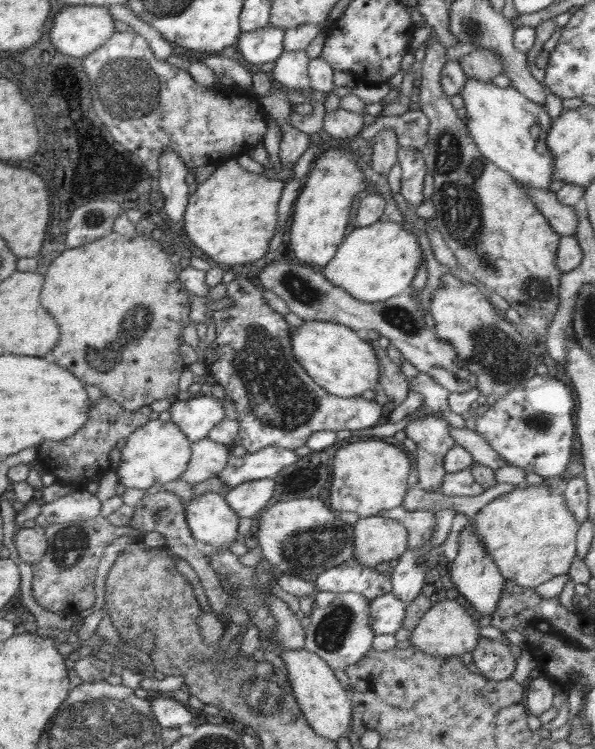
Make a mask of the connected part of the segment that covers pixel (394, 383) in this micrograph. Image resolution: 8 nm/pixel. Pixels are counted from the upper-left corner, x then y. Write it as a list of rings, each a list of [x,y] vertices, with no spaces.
[[[369,339],[368,341],[373,346],[375,355],[379,360],[379,366],[381,366],[379,368],[380,386],[382,386],[382,390],[384,390],[390,401],[396,402],[396,406],[398,406],[410,394],[409,379],[402,373],[400,367],[392,362],[388,354],[384,353],[378,342]]]

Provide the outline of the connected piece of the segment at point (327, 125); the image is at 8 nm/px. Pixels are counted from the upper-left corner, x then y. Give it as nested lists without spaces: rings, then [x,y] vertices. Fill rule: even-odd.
[[[342,107],[326,112],[323,116],[323,130],[330,137],[343,142],[360,135],[364,126],[364,119],[360,113],[353,113]]]

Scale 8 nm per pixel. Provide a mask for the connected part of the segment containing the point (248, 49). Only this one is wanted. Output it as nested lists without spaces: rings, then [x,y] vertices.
[[[270,24],[243,32],[237,40],[237,54],[254,67],[264,63],[273,64],[284,53],[284,28],[278,28]]]

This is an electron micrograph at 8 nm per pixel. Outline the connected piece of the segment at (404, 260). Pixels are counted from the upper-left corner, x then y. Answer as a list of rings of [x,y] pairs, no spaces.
[[[378,220],[370,226],[356,227],[344,237],[334,258],[323,266],[322,273],[330,283],[362,302],[382,302],[408,292],[424,257],[416,235],[406,232],[403,224]]]

